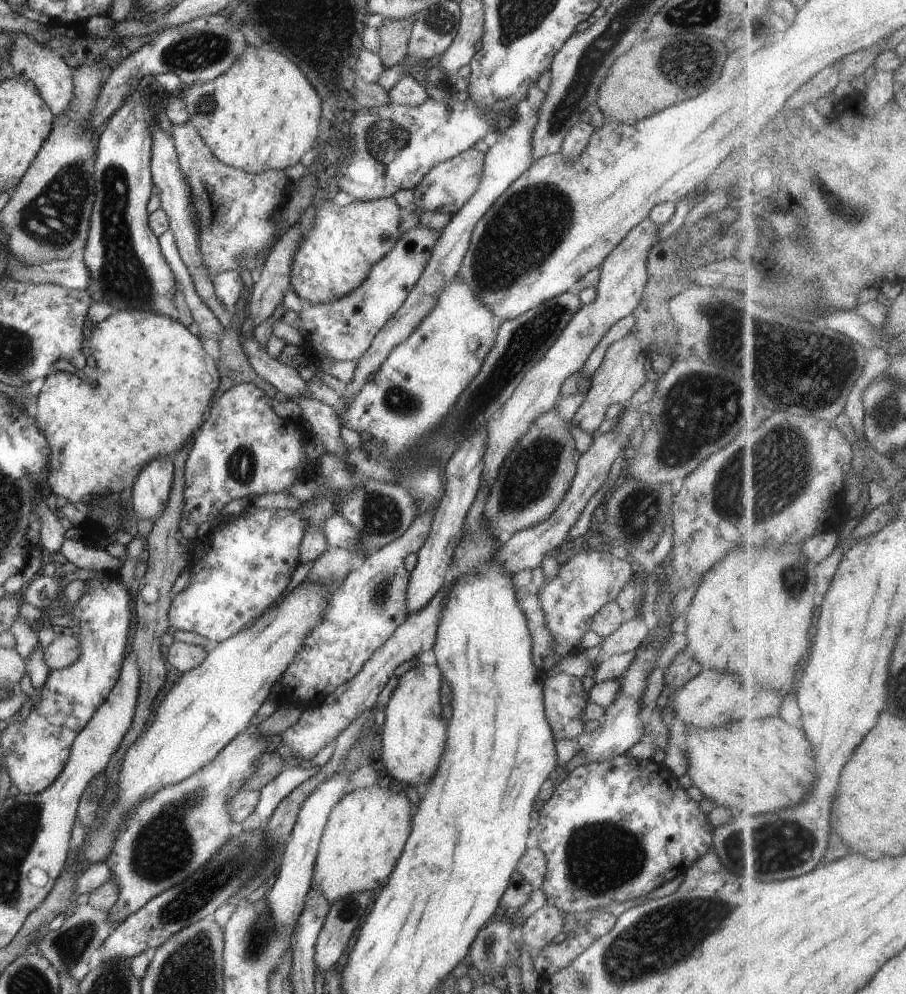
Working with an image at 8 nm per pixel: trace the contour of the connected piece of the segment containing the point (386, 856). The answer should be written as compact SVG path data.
M374 784L343 796L323 830L312 886L332 904L342 897L380 888L394 870L411 833L413 810L402 792Z

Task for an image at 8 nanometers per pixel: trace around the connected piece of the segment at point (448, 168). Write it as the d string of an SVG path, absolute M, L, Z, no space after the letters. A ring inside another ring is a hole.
M470 147L454 158L433 166L428 174L423 176L421 183L414 188L415 210L412 212L419 215L419 212L424 209L450 212L461 209L479 187L486 155L486 152Z

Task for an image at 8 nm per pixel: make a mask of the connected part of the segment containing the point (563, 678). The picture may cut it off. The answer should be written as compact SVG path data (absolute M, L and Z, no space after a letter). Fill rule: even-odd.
M559 673L543 676L542 702L555 742L561 738L577 740L584 732L583 710L587 692L574 675Z

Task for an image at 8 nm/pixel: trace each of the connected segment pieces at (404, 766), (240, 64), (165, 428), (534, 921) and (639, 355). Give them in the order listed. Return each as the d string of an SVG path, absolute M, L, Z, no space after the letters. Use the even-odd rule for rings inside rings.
M421 663L400 677L384 708L385 721L379 728L380 760L388 774L401 782L404 788L427 785L440 764L448 728L448 722L440 714L443 706L440 701L441 680L438 665Z
M250 45L225 73L222 73L218 78L207 83L182 86L180 88L180 95L182 95L186 101L189 121L197 128L197 131L204 139L205 144L208 145L208 148L212 151L212 154L220 160L220 162L235 169L242 169L257 175L269 170L284 171L288 166L298 164L300 158L316 145L317 138L319 137L319 121L321 120L322 107L317 90L310 84L310 81L304 76L304 73L296 64L292 64L292 62L290 62L286 56L282 56L282 54L272 52L272 46L255 48Z
M118 309L114 310L106 320L96 323L91 331L88 350L83 348L83 351L85 353L90 352L90 356L98 358L98 378L96 378L96 382L84 380L84 378L76 376L76 373L57 370L50 372L39 391L35 417L37 425L44 431L45 437L48 439L49 449L51 450L49 466L47 467L49 470L48 488L50 488L51 499L74 503L78 507L80 505L90 505L91 501L99 495L118 497L123 490L133 486L140 471L152 459L166 455L174 456L175 452L184 447L191 439L193 441L193 434L202 426L211 411L221 381L218 360L204 351L201 338L192 334L192 331L186 325L170 317L136 309Z
M546 904L531 914L523 923L523 939L533 951L552 942L564 929L566 912L557 906Z
M631 332L622 340L613 342L606 349L602 363L590 379L591 387L573 416L572 423L591 434L602 424L610 404L627 405L634 393L647 381L644 370L647 357L647 350L642 348L638 338Z

